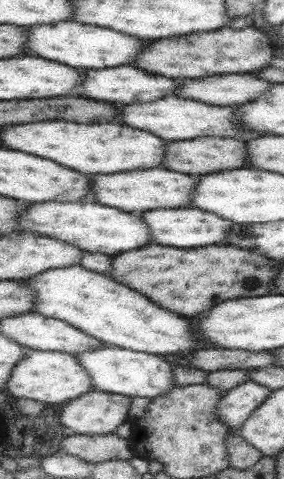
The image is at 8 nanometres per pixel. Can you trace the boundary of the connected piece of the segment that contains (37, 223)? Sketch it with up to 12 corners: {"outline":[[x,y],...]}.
{"outline":[[93,199],[30,203],[26,231],[114,257],[148,244],[138,214]]}

